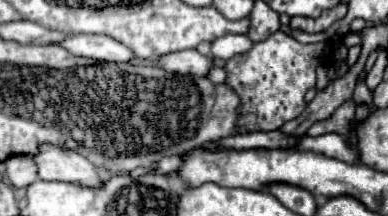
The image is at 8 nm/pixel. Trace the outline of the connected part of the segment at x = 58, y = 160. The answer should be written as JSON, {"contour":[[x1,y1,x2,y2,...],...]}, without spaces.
{"contour":[[43,144,39,154,35,154,33,158,39,166,41,180,59,180,85,188,101,188,103,184,97,168,85,156,67,148]]}

